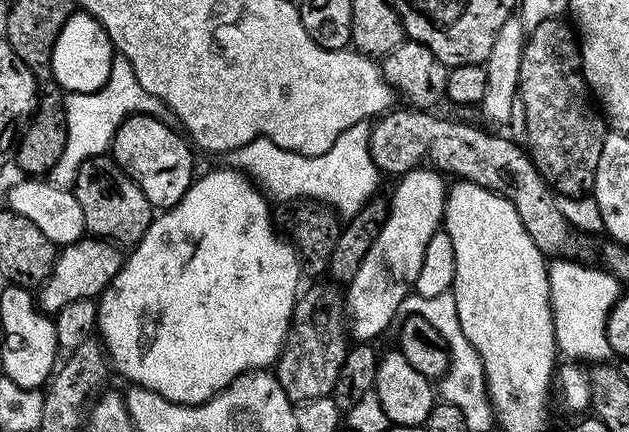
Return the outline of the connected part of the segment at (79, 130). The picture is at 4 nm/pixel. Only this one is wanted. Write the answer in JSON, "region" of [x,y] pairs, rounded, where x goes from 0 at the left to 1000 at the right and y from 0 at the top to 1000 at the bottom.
{"region":[[[183,144],[172,190],[151,213],[113,213],[103,222],[107,329],[97,380],[121,384],[148,361],[165,361],[175,350],[186,294],[205,269],[250,264],[258,257],[258,234],[246,229],[215,181],[213,157],[200,144]]]}

